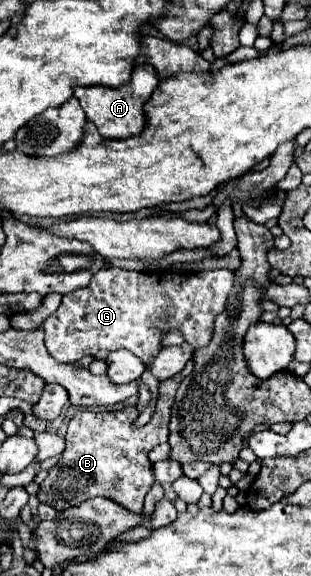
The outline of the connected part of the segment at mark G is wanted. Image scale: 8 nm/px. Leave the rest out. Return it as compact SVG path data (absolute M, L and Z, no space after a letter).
M110 267L98 271L90 285L62 295L62 303L44 323L46 349L56 361L74 363L98 351L128 349L144 363L162 351L162 335L170 329L180 329L184 341L194 349L206 347L212 337L214 317L226 307L232 289L232 271L124 271Z

